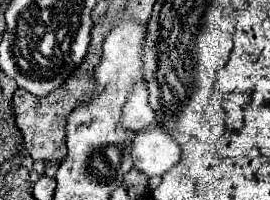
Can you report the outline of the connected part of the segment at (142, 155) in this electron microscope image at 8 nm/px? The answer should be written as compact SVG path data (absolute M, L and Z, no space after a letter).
M161 129L137 131L131 141L133 167L149 177L161 177L163 173L167 173L177 165L179 155L179 145Z

